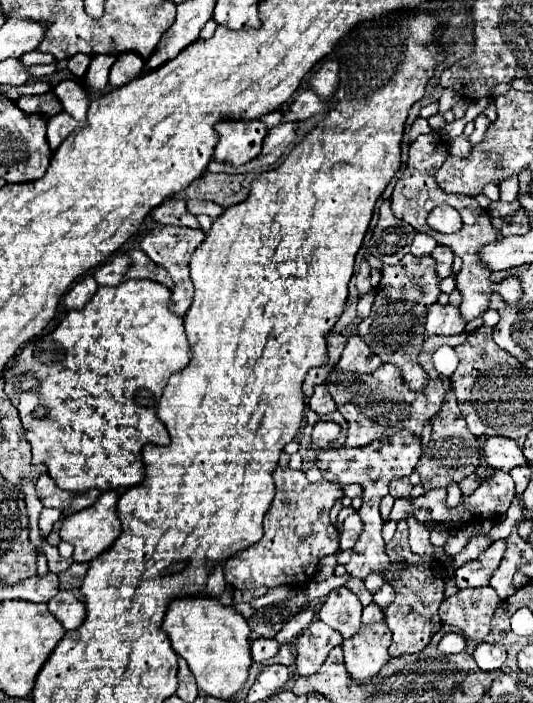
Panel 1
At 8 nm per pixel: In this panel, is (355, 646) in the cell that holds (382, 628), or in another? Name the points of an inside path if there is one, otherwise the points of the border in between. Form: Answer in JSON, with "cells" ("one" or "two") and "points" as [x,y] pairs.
{"cells":"one","points":[[368,631]]}

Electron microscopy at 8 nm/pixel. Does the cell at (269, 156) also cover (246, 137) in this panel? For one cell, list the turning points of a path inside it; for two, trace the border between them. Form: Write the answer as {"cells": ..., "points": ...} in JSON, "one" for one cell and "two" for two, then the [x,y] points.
{"cells":"two","points":[[213,160],[217,161],[217,164],[225,164],[226,167],[241,168],[247,165],[250,161],[260,156],[267,130]]}

